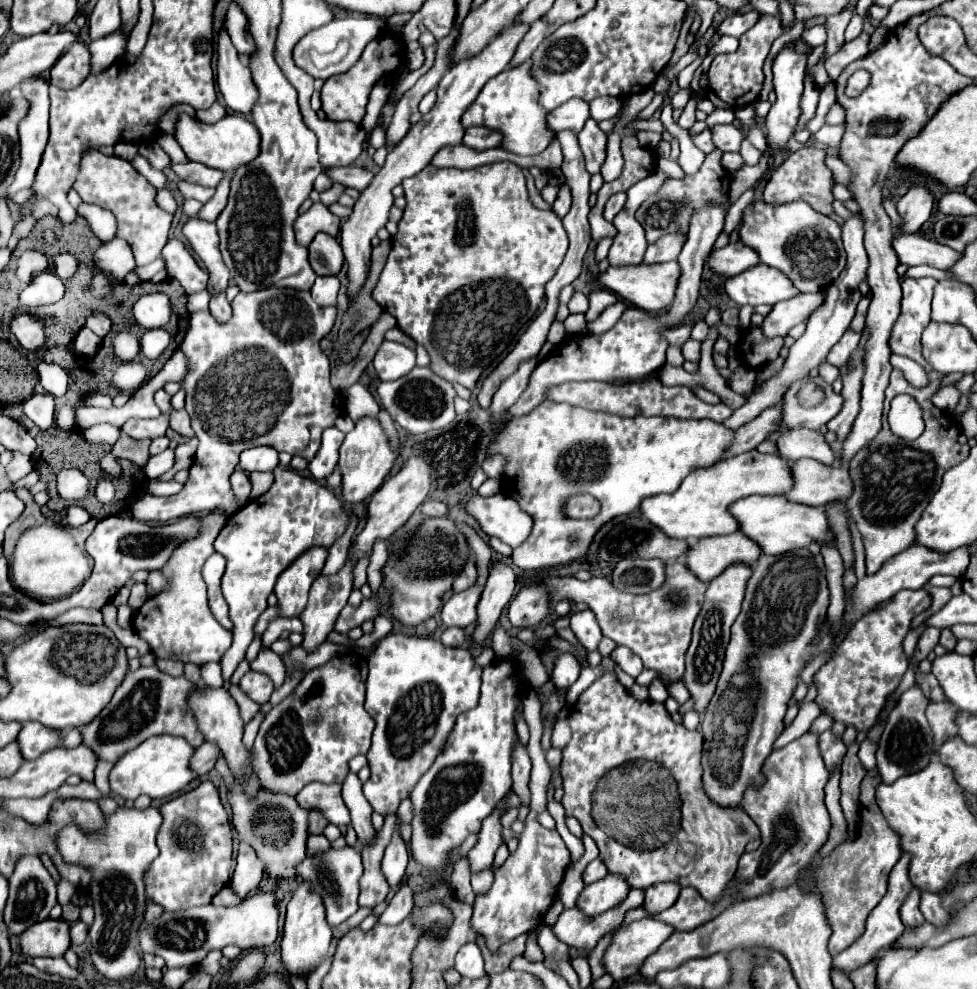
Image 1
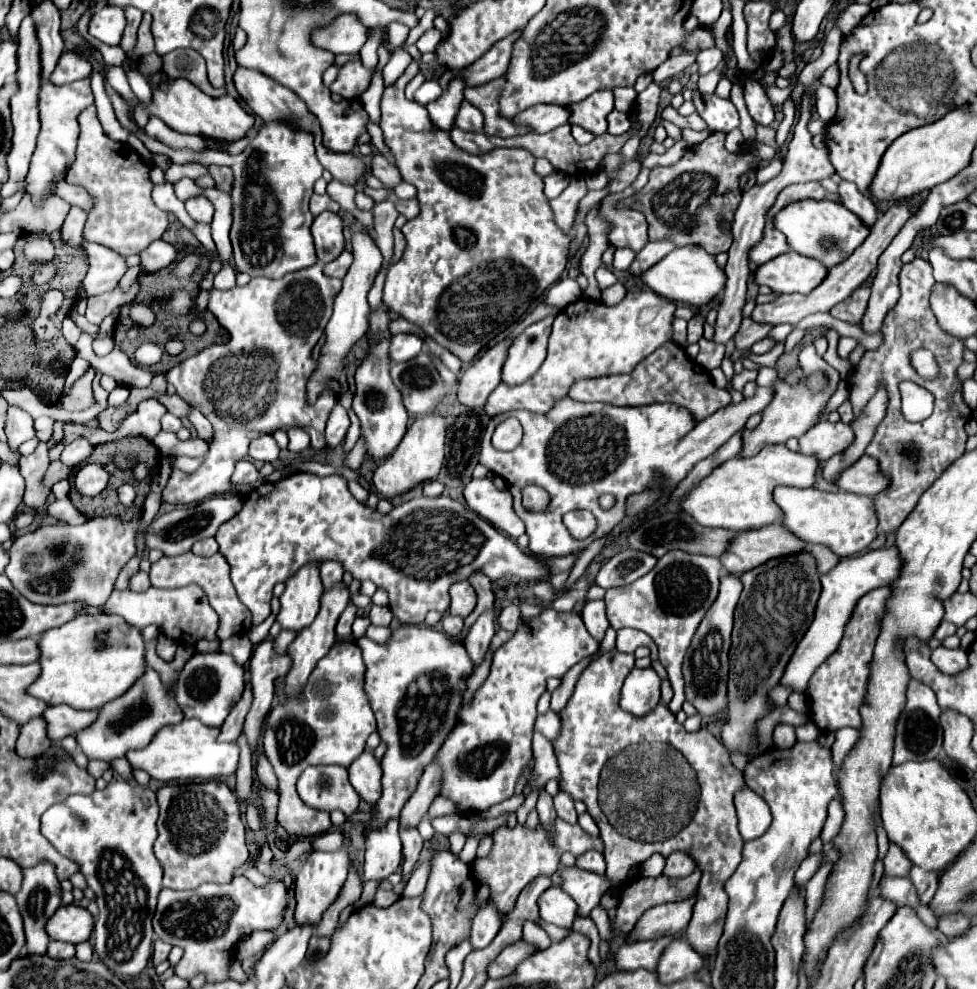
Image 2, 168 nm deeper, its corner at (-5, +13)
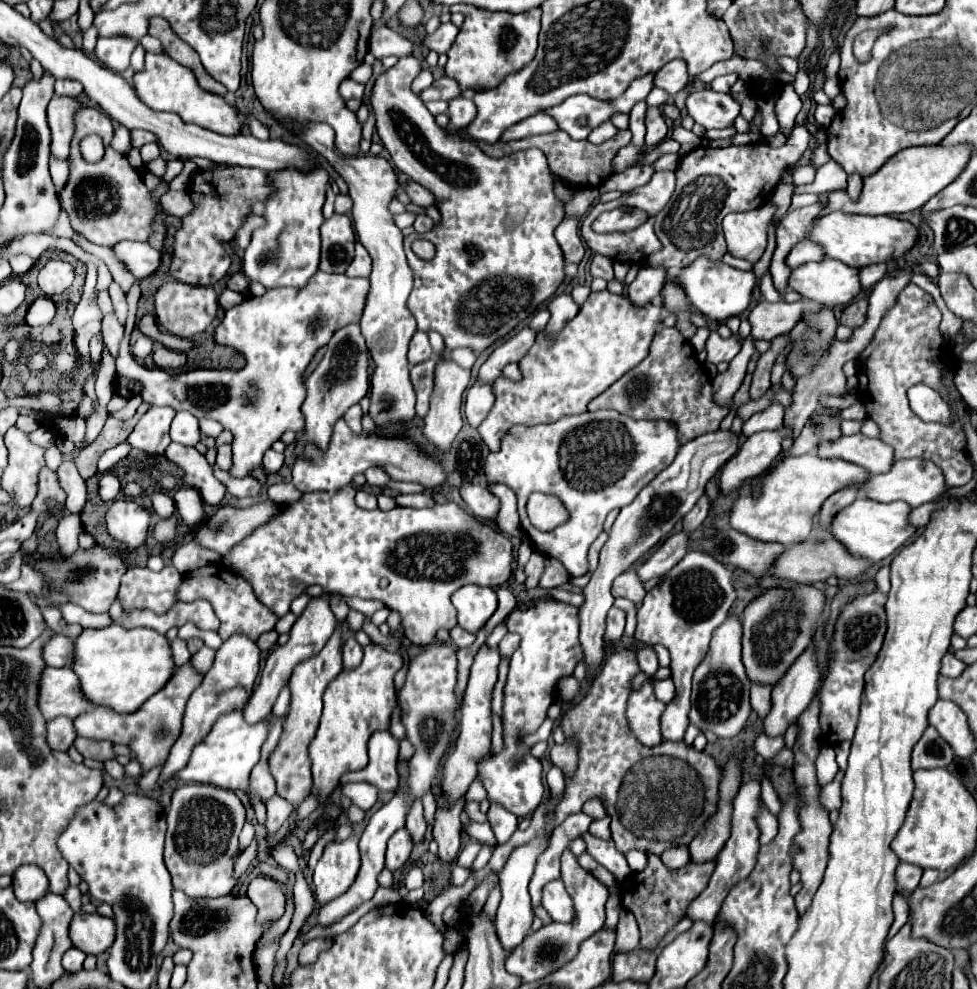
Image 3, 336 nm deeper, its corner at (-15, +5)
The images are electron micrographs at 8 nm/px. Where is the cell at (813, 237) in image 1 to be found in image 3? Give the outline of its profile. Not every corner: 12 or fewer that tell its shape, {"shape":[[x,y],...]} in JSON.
{"shape":[[829,213],[811,241],[851,267],[889,263],[919,239],[889,215]]}

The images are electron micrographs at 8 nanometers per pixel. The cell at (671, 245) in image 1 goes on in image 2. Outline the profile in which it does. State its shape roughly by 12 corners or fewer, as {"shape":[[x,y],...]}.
{"shape":[[651,241],[635,257],[629,273],[639,277],[675,249],[673,241]]}

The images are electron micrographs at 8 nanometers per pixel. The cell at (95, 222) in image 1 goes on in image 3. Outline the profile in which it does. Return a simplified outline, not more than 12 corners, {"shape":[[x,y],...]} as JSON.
{"shape":[[49,155],[53,183],[61,189],[69,175],[67,161]]}

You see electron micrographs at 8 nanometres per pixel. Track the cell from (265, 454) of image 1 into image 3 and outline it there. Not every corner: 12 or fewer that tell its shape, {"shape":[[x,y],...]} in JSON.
{"shape":[[269,449],[263,467],[277,473],[283,465],[283,453]]}

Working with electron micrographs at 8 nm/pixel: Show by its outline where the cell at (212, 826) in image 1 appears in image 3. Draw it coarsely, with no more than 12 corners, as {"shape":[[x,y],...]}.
{"shape":[[181,785],[165,865],[189,897],[229,895],[239,797]]}

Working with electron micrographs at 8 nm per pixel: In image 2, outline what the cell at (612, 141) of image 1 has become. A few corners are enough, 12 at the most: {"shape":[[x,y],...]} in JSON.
{"shape":[[609,113],[609,133],[623,135],[631,127],[627,113]]}

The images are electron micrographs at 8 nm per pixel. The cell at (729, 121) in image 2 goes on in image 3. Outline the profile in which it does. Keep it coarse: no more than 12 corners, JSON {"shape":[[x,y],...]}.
{"shape":[[693,91],[687,115],[707,129],[725,129],[739,115],[731,95]]}

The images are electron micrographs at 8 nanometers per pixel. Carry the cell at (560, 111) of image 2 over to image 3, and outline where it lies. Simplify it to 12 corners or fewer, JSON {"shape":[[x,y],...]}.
{"shape":[[535,113],[503,131],[501,141],[525,139],[557,129],[557,123]]}

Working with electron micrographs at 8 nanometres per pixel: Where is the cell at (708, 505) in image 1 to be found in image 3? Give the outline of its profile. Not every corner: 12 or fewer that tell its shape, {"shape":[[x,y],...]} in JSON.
{"shape":[[787,457],[763,493],[739,489],[731,527],[785,547],[809,539],[825,499],[871,471]]}

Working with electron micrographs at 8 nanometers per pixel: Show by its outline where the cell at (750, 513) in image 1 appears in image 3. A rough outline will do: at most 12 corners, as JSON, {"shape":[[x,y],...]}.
{"shape":[[859,497],[835,515],[833,537],[883,561],[917,531],[911,505]]}

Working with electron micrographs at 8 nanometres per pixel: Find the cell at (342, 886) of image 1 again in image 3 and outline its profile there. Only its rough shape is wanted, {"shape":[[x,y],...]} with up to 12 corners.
{"shape":[[331,937],[307,941],[299,965],[311,965],[325,951]]}

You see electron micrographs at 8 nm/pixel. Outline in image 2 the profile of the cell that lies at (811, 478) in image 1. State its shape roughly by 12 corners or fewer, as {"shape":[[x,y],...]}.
{"shape":[[863,455],[837,477],[839,489],[869,497],[889,479]]}

